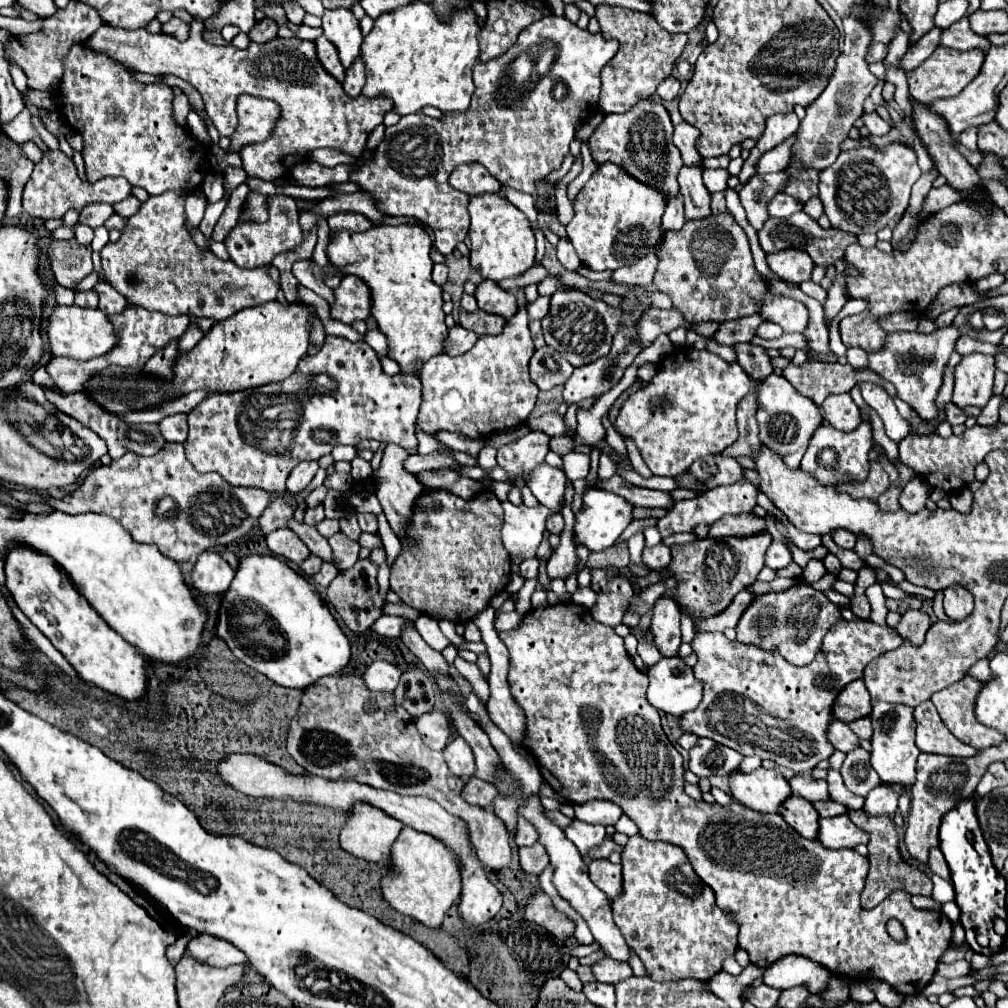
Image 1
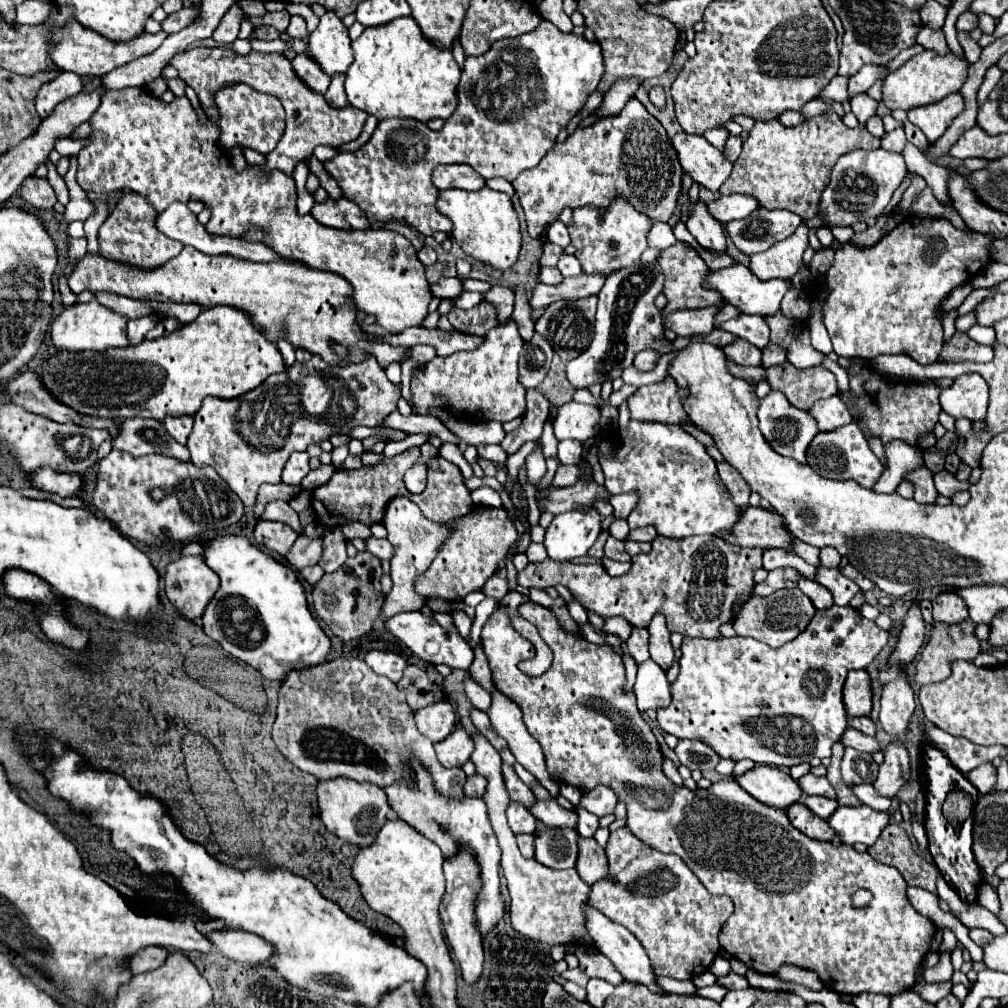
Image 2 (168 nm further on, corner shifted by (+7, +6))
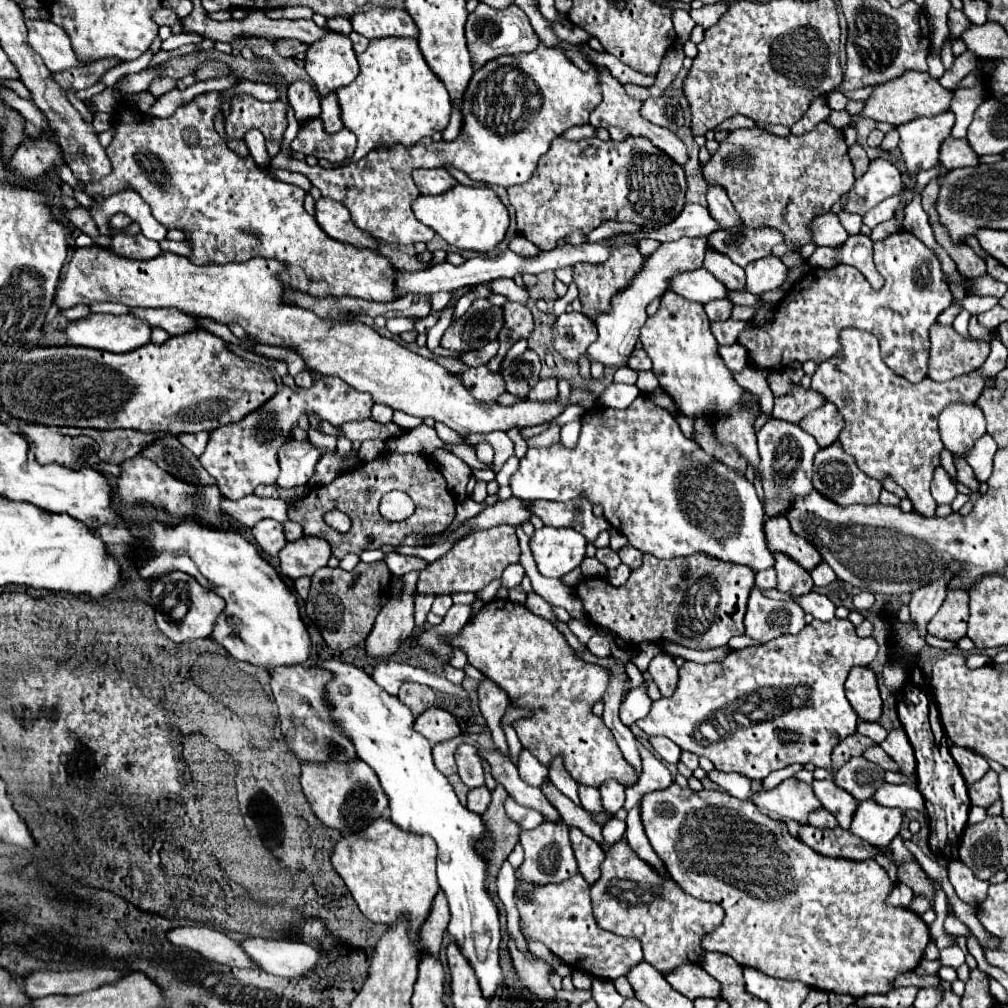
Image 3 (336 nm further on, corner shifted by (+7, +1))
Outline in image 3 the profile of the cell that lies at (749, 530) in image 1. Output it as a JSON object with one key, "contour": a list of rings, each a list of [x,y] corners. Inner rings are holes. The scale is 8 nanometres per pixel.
{"contour":[[[785,517],[767,519],[765,535],[767,535],[769,547],[773,553],[783,551],[783,553],[791,555],[805,571],[813,571],[823,561],[821,553],[811,543],[807,543],[807,539],[803,539],[791,531],[791,525]]]}

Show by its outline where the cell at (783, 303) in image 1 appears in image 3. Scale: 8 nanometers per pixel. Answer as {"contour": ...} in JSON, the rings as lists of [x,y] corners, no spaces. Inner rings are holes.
{"contour":[[[699,267],[693,271],[683,271],[671,277],[669,291],[697,303],[709,303],[713,299],[727,299],[727,287],[719,283],[707,269]]]}

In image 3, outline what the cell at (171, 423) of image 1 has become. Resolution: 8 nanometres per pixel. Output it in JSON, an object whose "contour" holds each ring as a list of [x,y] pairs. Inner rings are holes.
{"contour":[[[201,431],[201,433],[183,433],[179,435],[179,441],[183,447],[187,447],[191,453],[195,453],[197,457],[205,451],[205,445],[209,441],[211,433],[209,431]]]}

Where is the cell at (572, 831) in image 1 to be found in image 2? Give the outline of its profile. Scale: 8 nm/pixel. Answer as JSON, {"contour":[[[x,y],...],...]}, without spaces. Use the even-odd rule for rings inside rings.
{"contour":[[[555,798],[547,800],[547,802],[537,800],[529,812],[535,818],[543,820],[549,828],[571,828],[571,830],[575,830],[577,828],[577,820],[579,820],[575,810],[561,808]]]}

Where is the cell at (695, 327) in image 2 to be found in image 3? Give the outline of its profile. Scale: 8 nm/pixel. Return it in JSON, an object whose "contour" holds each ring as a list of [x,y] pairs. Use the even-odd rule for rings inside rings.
{"contour":[[[717,299],[707,303],[707,317],[709,321],[725,321],[731,317],[733,303],[729,299]]]}

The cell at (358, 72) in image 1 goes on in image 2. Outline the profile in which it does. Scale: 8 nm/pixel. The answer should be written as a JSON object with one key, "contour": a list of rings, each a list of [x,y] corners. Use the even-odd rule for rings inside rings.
{"contour":[[[335,74],[331,78],[331,86],[325,92],[327,102],[331,102],[331,106],[345,106],[347,104],[347,94],[345,94],[345,74]]]}

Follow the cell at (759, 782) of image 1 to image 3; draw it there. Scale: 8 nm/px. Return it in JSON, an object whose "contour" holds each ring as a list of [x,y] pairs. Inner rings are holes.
{"contour":[[[787,779],[771,791],[753,793],[753,803],[769,817],[783,821],[793,819],[803,825],[809,823],[807,817],[813,811],[821,809],[821,803],[815,797],[813,787],[805,781],[795,781],[795,779]]]}

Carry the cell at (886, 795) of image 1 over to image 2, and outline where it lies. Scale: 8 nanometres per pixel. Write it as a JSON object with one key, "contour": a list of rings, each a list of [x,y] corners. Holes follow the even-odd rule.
{"contour":[[[891,742],[885,750],[885,760],[879,766],[879,774],[873,786],[881,796],[893,798],[907,780],[909,780],[909,754],[903,742]]]}

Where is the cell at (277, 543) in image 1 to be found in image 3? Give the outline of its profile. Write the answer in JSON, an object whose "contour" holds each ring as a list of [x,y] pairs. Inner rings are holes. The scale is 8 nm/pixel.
{"contour":[[[273,519],[259,521],[253,527],[253,537],[261,545],[261,549],[269,555],[277,555],[287,545],[285,535],[283,535],[283,527]]]}

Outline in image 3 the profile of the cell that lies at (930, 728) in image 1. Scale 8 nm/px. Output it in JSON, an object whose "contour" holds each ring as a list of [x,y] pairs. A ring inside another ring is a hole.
{"contour":[[[953,747],[953,759],[955,763],[959,765],[961,769],[961,775],[965,779],[967,785],[973,785],[977,783],[987,771],[989,771],[989,765],[983,757],[975,755],[973,751],[969,749],[963,749],[963,747]]]}

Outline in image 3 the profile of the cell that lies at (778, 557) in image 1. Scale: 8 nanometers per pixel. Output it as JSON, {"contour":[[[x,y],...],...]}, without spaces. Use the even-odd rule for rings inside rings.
{"contour":[[[759,571],[755,575],[755,585],[759,589],[775,589],[775,571]]]}

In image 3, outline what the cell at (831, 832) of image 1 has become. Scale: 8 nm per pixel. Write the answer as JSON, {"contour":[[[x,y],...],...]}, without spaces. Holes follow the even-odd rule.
{"contour":[[[867,799],[859,803],[849,831],[869,843],[875,843],[875,847],[887,847],[897,837],[901,823],[903,811],[887,809],[873,799]]]}

